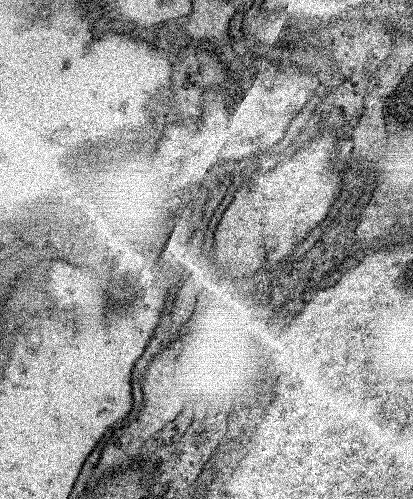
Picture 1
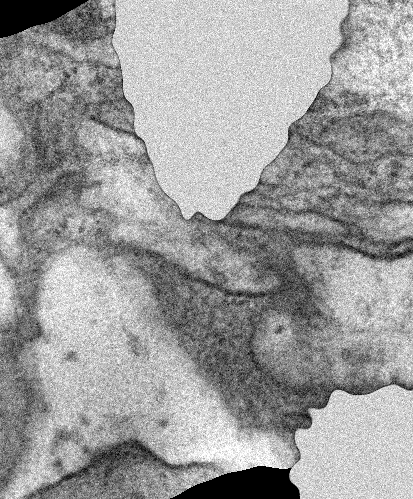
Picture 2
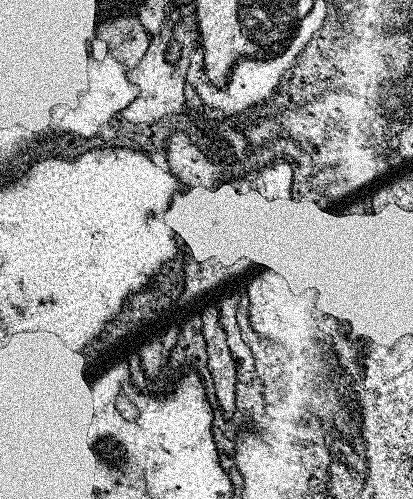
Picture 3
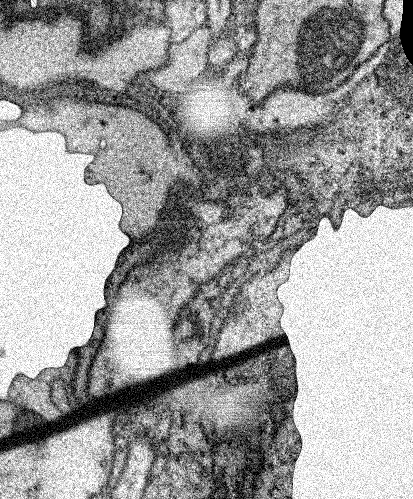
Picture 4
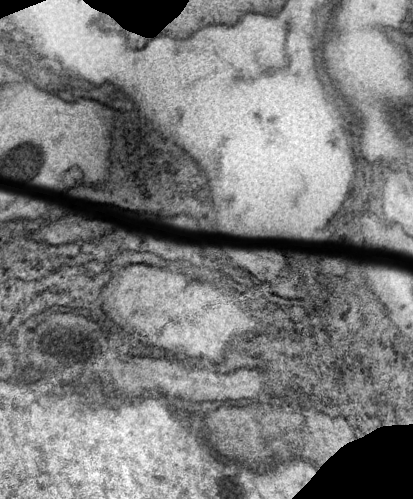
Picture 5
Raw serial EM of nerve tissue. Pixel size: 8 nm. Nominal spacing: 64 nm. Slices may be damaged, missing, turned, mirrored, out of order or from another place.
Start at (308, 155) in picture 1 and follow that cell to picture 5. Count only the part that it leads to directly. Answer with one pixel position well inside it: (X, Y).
(169, 309)

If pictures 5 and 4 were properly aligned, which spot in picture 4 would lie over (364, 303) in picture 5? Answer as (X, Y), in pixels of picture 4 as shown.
(303, 156)

